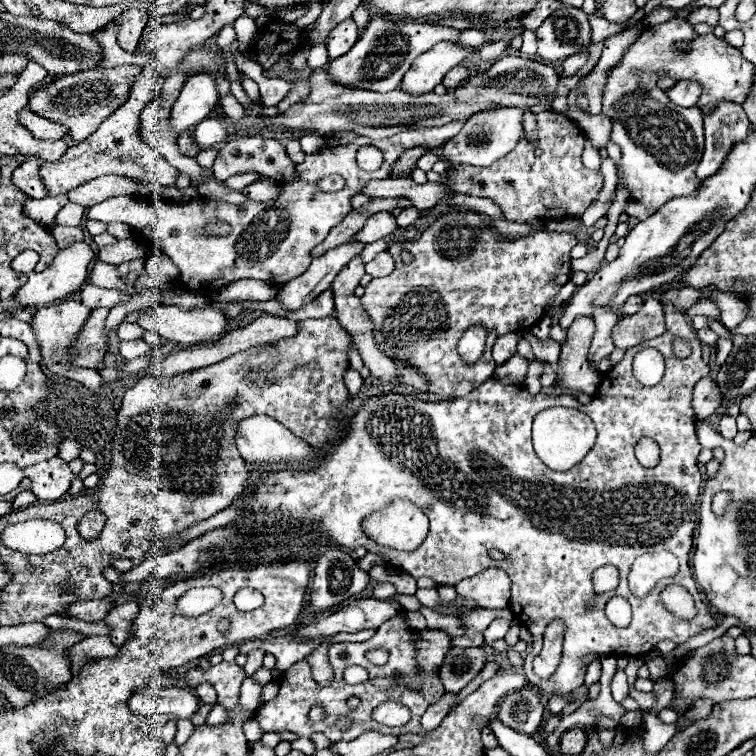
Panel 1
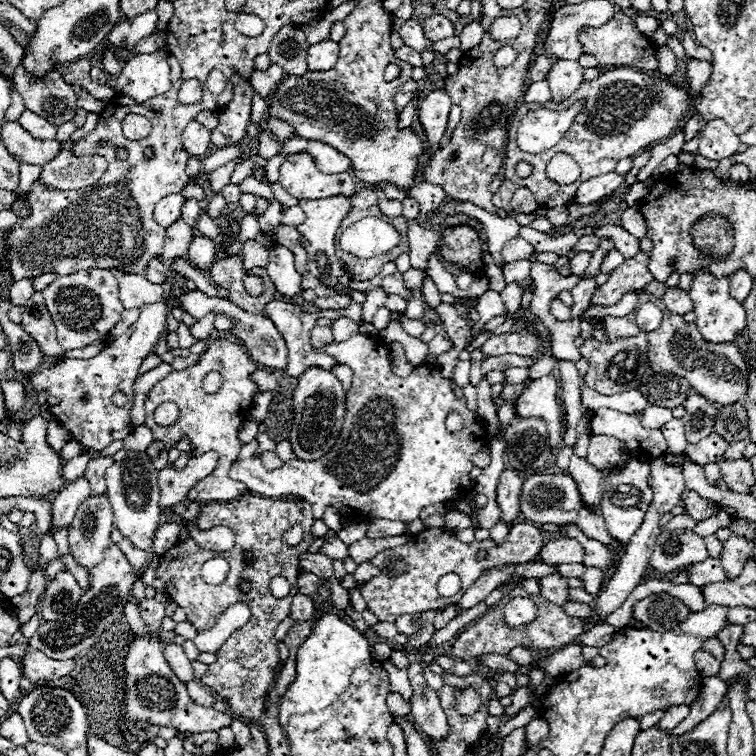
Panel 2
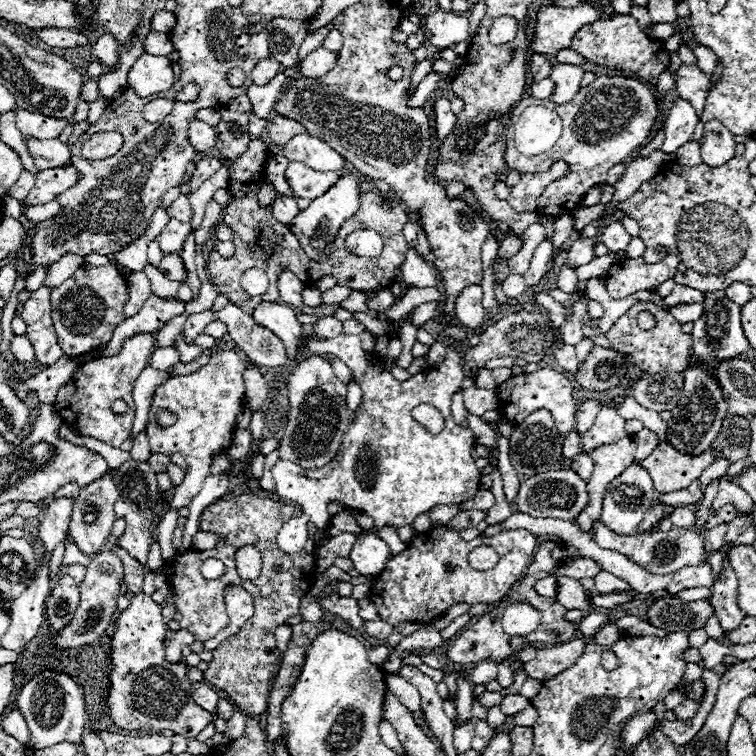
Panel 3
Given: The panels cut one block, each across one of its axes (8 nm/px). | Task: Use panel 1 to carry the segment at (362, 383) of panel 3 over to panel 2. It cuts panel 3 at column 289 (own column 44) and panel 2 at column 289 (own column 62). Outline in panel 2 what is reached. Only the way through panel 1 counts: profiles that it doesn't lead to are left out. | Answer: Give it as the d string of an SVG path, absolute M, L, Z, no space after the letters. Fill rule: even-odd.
M358 333L344 342L335 343L338 344L328 344L324 352L334 356L338 362L348 364L354 370L354 380L352 388L346 392L344 426L332 450L318 460L288 460L278 470L266 470L260 458L250 456L232 464L230 478L268 498L296 496L306 500L312 506L316 520L322 518L326 506L336 506L342 514L362 514L364 518L412 522L418 518L424 506L456 500L462 490L472 486L472 456L486 444L486 430L478 412L468 408L466 398L456 398L452 394L448 378L442 378L437 368L424 364L414 368L414 372L404 378L396 376L392 372L386 344L375 338ZM450 410L458 410L464 418L464 430L460 434L446 432L444 420Z

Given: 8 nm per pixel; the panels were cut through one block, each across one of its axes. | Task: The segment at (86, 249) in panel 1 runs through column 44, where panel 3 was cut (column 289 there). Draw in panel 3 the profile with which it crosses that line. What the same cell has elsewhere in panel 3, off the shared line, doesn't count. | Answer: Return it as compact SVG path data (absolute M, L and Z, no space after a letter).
M282 270L278 276L278 290L280 290L280 300L288 306L296 306L300 308L302 302L302 280L296 278L296 274L292 274L290 270Z

